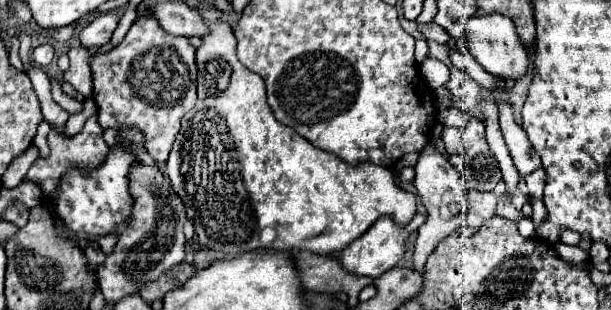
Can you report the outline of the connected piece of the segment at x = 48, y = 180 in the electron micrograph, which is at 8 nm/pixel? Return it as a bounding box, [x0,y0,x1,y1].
[27,116,109,198]

